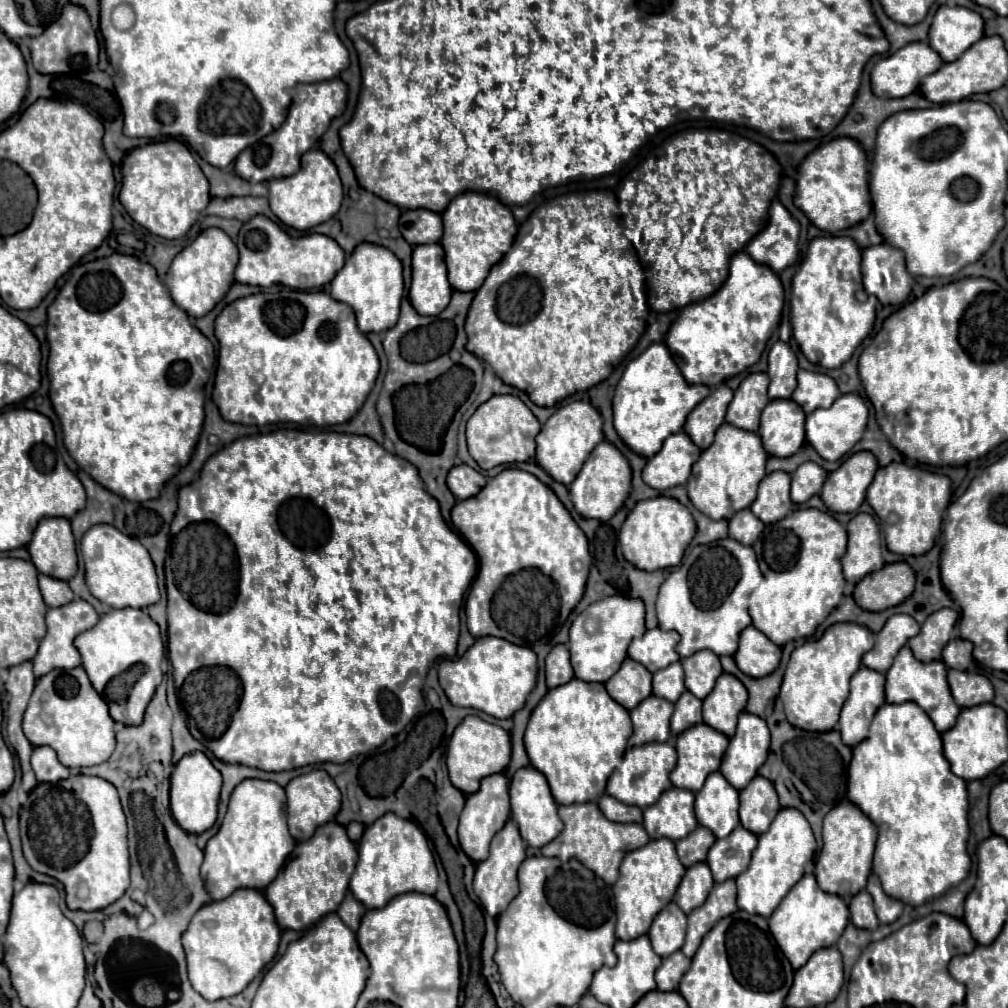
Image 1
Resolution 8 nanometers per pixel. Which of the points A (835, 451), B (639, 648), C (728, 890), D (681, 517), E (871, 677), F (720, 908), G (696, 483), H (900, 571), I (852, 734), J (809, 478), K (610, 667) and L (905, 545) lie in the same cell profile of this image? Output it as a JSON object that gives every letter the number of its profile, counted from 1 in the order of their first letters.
{"A":1,"B":2,"C":3,"D":4,"E":5,"F":3,"G":6,"H":7,"I":5,"J":8,"K":9,"L":10}

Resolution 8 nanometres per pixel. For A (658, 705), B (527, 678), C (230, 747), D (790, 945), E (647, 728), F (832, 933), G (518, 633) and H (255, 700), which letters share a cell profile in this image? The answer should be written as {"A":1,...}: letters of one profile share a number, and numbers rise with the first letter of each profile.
{"A":1,"B":2,"C":3,"D":4,"E":1,"F":4,"G":5,"H":3}

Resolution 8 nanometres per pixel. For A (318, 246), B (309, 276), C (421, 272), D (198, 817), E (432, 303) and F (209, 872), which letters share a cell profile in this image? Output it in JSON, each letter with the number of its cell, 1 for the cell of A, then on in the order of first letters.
{"A":1,"B":1,"C":2,"D":3,"E":2,"F":4}

